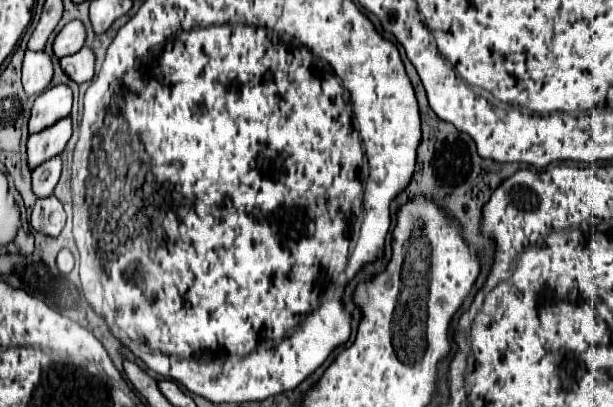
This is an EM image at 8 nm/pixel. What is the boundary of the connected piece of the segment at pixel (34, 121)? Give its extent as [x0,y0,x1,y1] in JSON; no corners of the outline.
[28,84,72,134]

